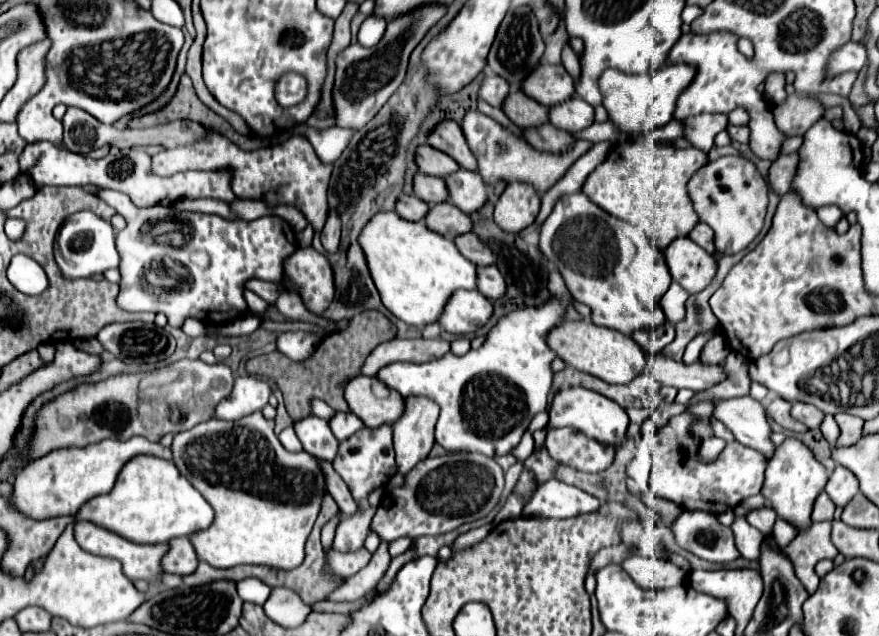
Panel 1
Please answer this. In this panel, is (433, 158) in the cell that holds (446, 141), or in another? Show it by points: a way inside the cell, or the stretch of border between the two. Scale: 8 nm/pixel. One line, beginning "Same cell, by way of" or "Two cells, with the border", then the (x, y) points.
Two cells, with the border (428, 143), (431, 147), (436, 147), (453, 157), (462, 168)

